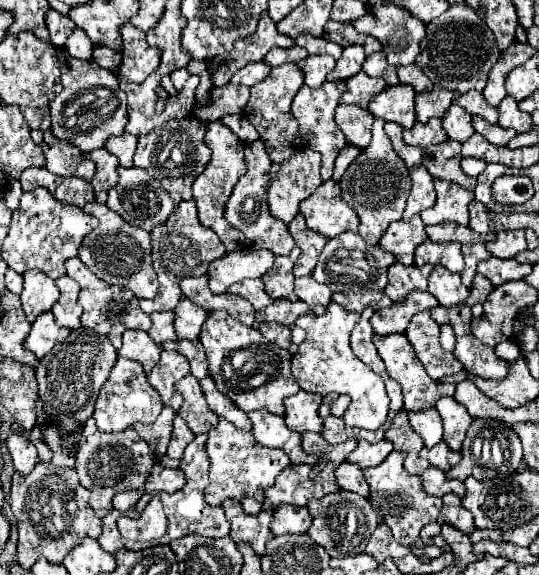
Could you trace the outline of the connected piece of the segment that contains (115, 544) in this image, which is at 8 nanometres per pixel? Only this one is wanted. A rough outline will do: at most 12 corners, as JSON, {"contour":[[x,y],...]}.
{"contour":[[112,512],[102,520],[102,534],[98,544],[114,554],[120,548],[128,548],[116,528],[120,512]]}

